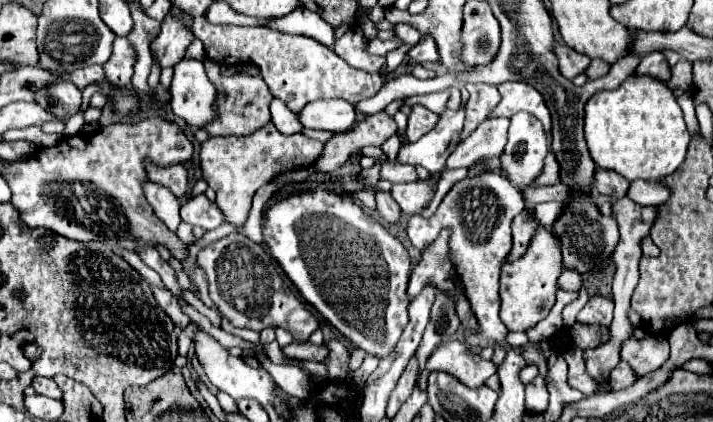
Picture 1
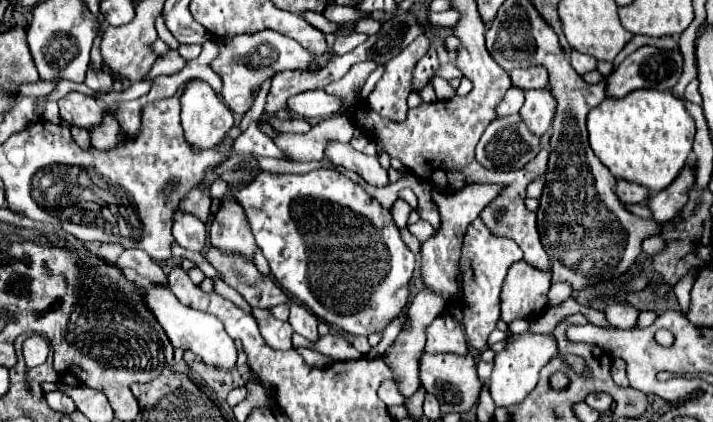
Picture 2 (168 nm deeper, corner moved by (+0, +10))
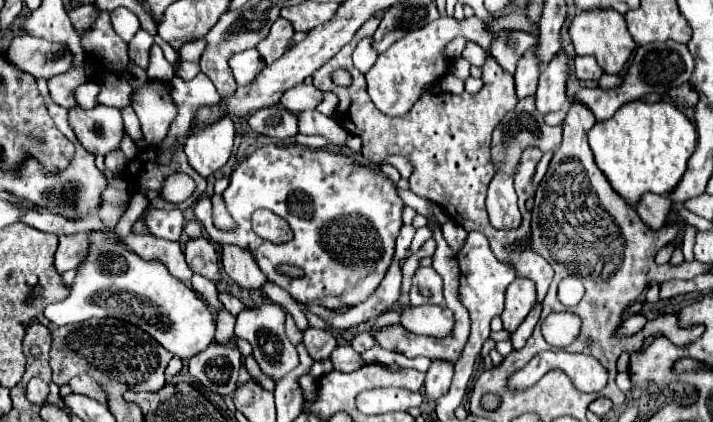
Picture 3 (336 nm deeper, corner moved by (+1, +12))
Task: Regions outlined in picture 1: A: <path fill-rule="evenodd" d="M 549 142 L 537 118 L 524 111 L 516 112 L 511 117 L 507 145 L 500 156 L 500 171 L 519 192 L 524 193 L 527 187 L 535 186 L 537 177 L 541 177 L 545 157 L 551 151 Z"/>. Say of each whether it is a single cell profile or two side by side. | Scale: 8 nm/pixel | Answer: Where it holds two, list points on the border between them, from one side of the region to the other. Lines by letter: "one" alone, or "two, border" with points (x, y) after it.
A: one

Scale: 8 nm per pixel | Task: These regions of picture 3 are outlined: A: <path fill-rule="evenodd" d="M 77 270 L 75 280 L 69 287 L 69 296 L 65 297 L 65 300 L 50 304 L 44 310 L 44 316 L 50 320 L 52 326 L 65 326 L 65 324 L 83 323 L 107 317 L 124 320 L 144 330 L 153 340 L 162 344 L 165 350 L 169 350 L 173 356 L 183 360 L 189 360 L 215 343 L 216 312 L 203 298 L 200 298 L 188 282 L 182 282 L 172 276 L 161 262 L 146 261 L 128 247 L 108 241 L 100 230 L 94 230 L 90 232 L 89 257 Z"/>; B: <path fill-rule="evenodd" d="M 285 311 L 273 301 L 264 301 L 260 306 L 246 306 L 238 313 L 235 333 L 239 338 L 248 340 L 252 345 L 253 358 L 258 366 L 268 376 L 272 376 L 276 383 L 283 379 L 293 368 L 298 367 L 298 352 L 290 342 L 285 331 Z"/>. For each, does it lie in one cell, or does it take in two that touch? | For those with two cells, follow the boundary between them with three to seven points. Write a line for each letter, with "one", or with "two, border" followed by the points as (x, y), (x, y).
A: one
B: one

